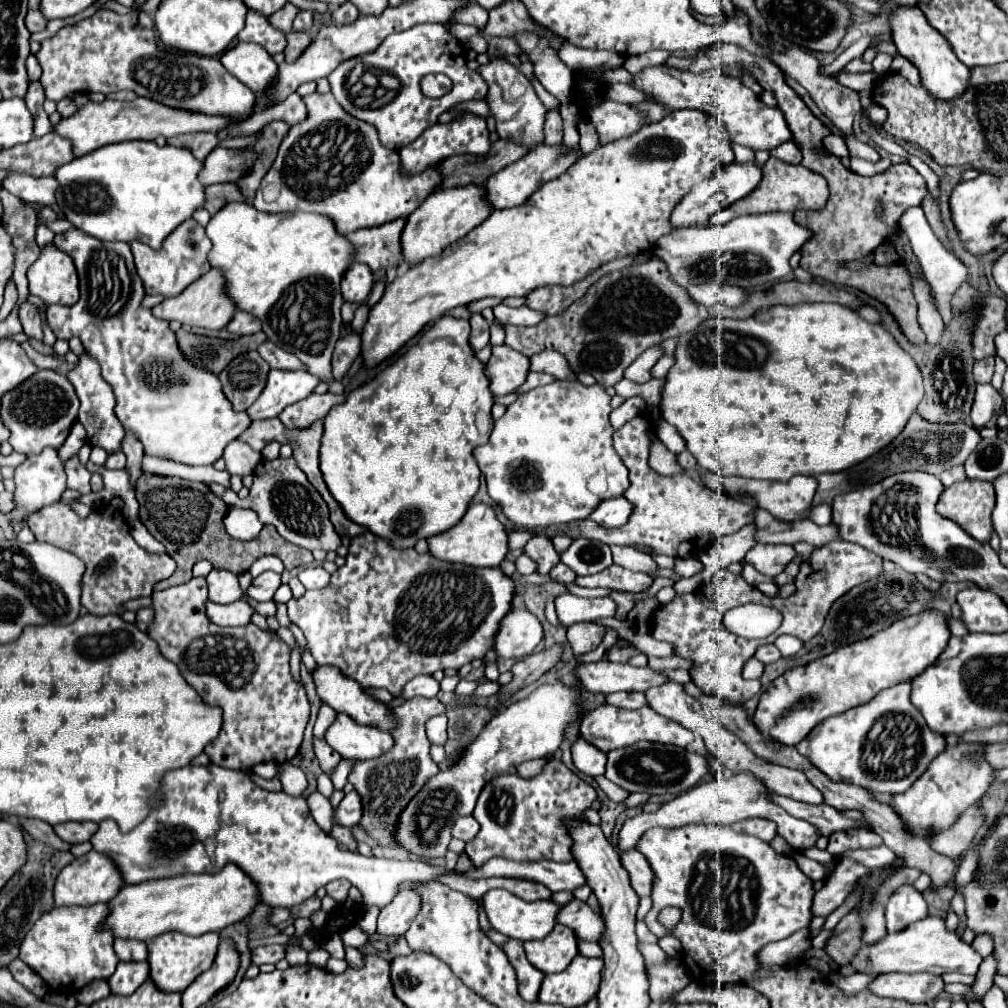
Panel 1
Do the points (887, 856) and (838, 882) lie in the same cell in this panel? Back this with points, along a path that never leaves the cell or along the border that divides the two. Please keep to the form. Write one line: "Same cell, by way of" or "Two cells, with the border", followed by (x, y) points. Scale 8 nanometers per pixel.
Two cells, with the border (840, 858), (851, 859), (851, 861), (859, 863), (859, 865), (868, 867), (872, 870)

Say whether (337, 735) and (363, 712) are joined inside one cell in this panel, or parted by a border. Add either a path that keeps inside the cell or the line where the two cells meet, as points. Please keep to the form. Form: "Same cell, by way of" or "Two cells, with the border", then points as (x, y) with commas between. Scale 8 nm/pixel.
Two cells, with the border (338, 714), (344, 713), (357, 720), (357, 723), (361, 725), (370, 725), (391, 734)

